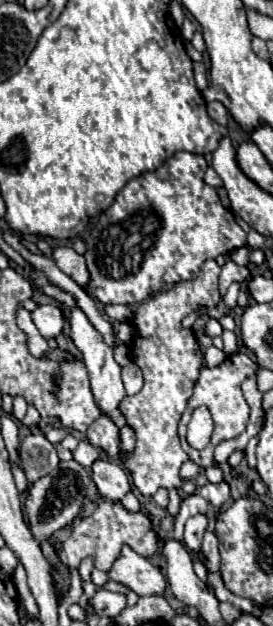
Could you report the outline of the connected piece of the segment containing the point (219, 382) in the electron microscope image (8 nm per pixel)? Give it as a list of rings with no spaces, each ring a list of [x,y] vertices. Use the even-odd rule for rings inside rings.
[[[234,354],[230,358],[226,358],[220,366],[216,368],[202,368],[200,372],[200,378],[196,382],[196,388],[194,388],[194,394],[188,402],[188,408],[186,412],[182,414],[182,420],[178,424],[178,436],[180,436],[180,444],[182,444],[182,450],[190,456],[190,460],[194,460],[196,464],[200,464],[202,468],[208,468],[214,464],[214,448],[222,442],[222,440],[230,440],[230,438],[236,438],[238,434],[244,432],[246,424],[248,424],[248,416],[250,416],[250,406],[246,404],[244,396],[242,396],[242,382],[252,374],[255,373],[257,365],[246,356],[246,354]],[[198,406],[206,406],[212,414],[212,420],[214,420],[214,432],[212,432],[212,438],[210,438],[210,444],[204,448],[204,450],[194,450],[188,446],[186,442],[186,426],[190,422],[190,416],[192,412],[198,408]]]

